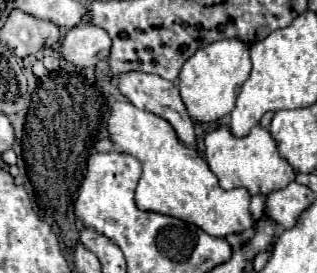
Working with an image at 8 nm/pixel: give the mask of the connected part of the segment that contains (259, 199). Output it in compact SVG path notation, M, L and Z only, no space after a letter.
M257 194L251 198L251 206L249 206L249 212L251 212L251 218L253 220L259 220L261 214L265 210L265 196L263 194Z

